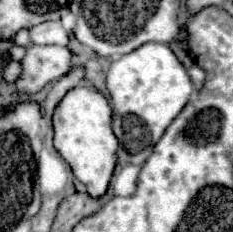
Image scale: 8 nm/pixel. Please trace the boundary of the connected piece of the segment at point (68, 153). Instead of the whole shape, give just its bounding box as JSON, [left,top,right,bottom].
[53,85,117,197]

